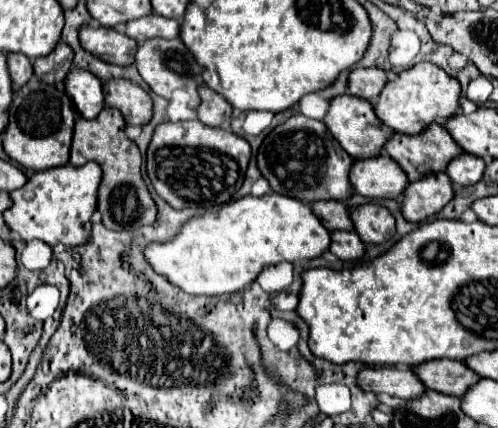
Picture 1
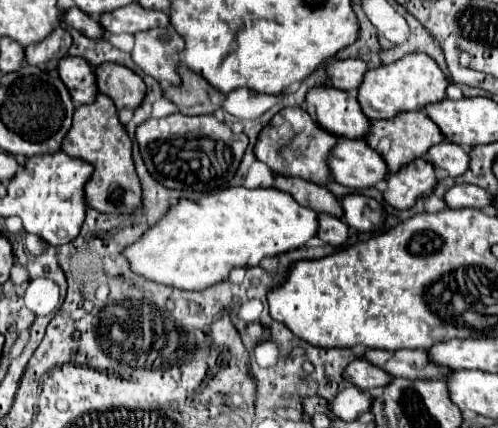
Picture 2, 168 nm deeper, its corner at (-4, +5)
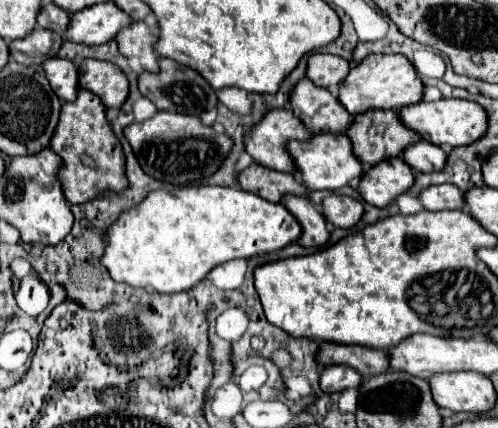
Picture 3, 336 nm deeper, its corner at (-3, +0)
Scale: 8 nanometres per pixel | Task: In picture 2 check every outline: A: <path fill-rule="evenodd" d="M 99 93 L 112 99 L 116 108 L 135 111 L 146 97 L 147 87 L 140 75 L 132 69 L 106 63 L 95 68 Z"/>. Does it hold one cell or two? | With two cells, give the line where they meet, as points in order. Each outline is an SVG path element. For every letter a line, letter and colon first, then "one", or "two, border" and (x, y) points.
A: one

